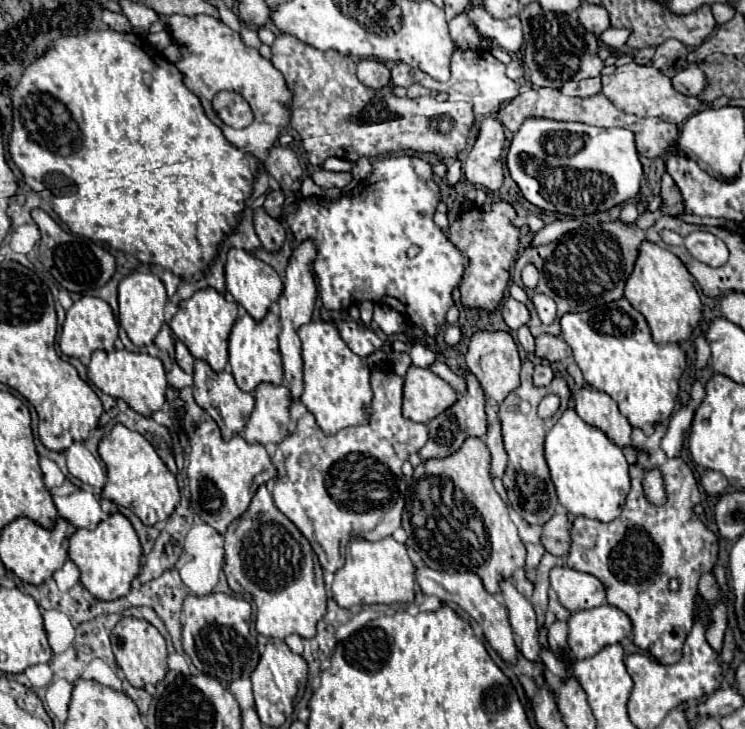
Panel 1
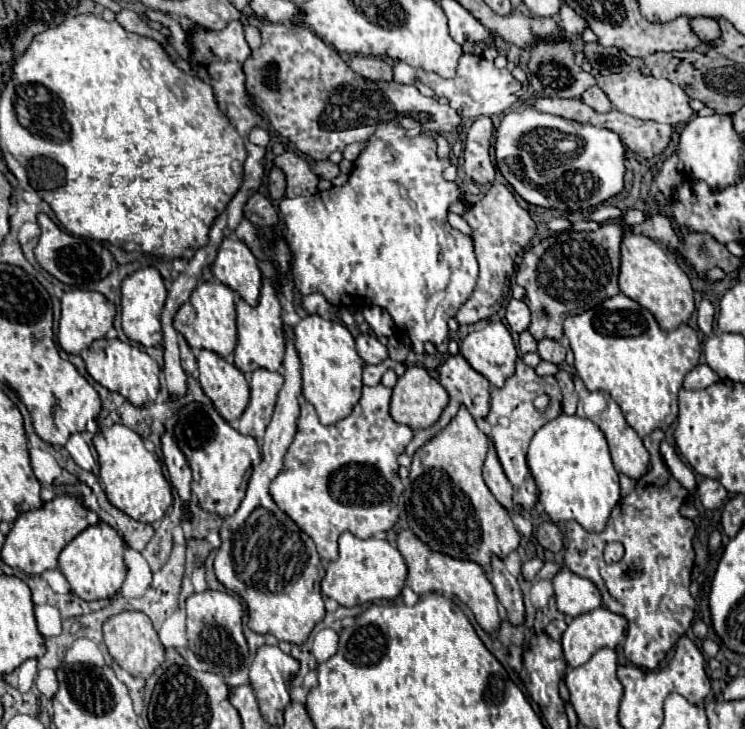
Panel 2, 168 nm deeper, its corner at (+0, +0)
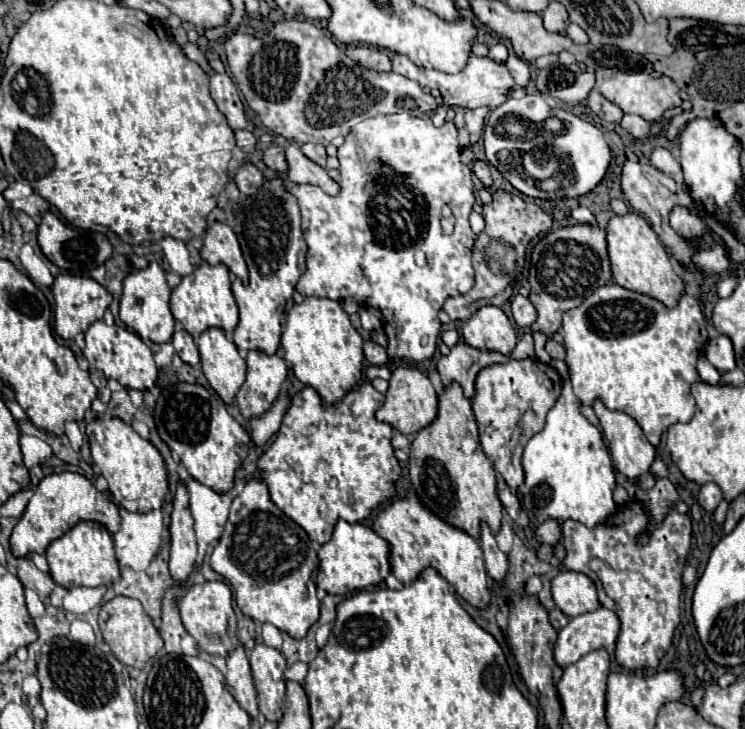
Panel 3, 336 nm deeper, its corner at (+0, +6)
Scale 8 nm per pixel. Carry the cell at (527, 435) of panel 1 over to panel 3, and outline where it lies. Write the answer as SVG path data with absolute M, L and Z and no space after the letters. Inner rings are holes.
M510 359L508 363L492 365L478 373L472 409L480 431L480 443L484 453L494 461L496 473L510 489L518 489L524 483L524 469L520 463L522 449L528 439L544 427L546 413L556 405L560 391L562 377L558 371L538 359Z

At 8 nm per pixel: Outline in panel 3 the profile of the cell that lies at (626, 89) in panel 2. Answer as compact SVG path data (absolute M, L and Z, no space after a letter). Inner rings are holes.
M604 68L599 69L596 72L596 84L595 88L612 103L616 103L624 113L634 113L634 115L640 115L648 121L654 123L654 133L658 133L660 129L660 117L666 109L670 107L678 107L682 105L682 99L680 99L680 89L678 85L662 75L662 77L652 77L643 71L623 72L616 68Z

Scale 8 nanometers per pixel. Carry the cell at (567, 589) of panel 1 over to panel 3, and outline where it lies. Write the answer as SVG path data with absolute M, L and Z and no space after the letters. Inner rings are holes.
M560 571L552 579L552 595L558 609L568 617L576 617L600 607L594 581L578 571Z

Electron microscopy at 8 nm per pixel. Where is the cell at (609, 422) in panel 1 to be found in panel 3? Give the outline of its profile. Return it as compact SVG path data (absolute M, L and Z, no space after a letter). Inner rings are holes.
M594 403L594 413L596 413L596 417L600 419L600 425L602 425L602 429L604 429L604 435L606 435L606 439L608 439L608 443L610 443L612 461L614 461L618 473L622 473L622 475L628 477L628 479L640 477L640 487L652 489L654 483L656 483L656 479L650 475L648 469L650 469L650 463L652 463L654 457L656 457L656 449L648 443L648 439L644 437L642 429L638 427L638 423L636 423L632 417L628 417L626 413L622 413L622 411L610 411L610 409L604 407L602 403Z

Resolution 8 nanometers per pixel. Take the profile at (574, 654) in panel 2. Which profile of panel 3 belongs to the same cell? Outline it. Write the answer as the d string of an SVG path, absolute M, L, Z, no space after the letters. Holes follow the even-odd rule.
M598 607L596 611L572 617L568 625L558 633L554 659L560 667L568 667L594 649L606 649L612 653L618 633L620 619L606 607Z

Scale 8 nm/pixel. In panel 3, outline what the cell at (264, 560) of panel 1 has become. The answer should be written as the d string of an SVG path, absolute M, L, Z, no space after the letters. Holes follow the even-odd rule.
M250 479L242 493L234 497L230 507L230 517L226 529L212 551L210 565L216 573L230 581L236 593L236 605L240 611L260 623L272 623L280 631L288 633L294 639L302 639L306 631L320 617L320 601L316 597L316 573L318 573L318 555L316 549L306 535L306 531L296 525L290 517L286 517L270 499L268 485L264 479Z

